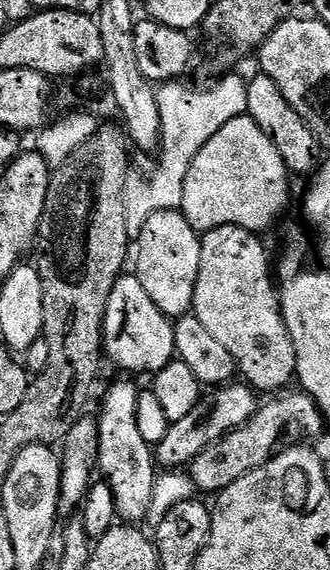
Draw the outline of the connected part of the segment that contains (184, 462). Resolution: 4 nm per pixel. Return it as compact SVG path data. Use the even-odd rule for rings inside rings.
M235 381L224 386L222 390L215 389L212 395L204 394L199 403L182 419L171 424L171 428L161 437L159 443L154 444L153 454L156 464L163 469L186 468L209 445L216 443L222 435L228 435L234 427L248 423L255 415L257 402L256 392L246 382Z

